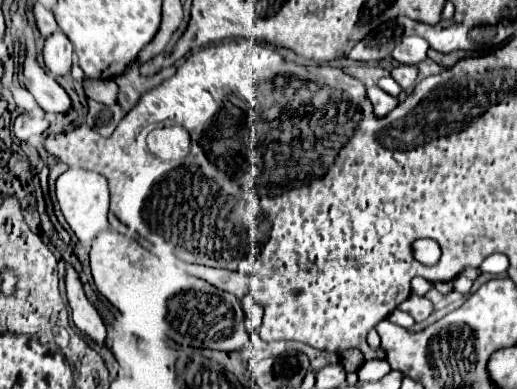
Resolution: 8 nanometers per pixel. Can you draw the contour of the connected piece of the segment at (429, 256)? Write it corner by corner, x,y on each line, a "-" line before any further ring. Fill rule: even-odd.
416,239
412,243
412,253
416,261
430,267
430,265
436,265
440,259
440,245
434,239

